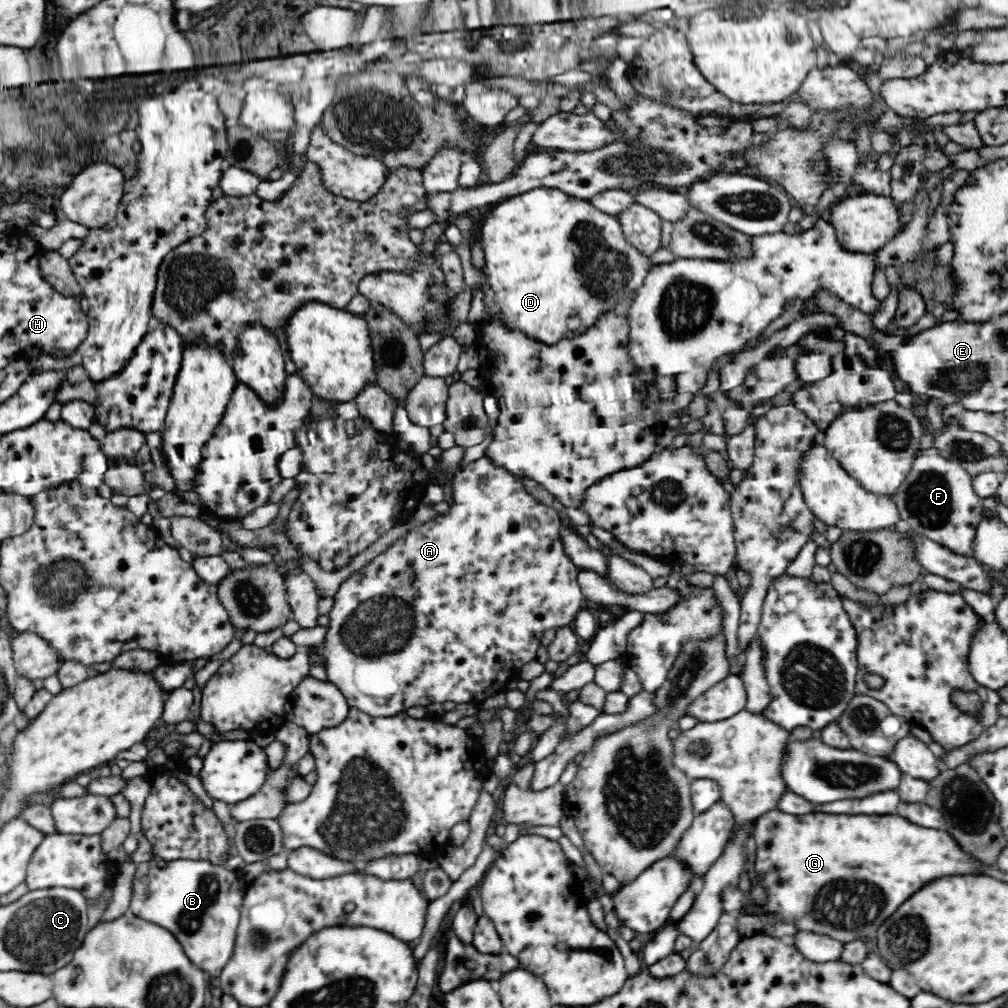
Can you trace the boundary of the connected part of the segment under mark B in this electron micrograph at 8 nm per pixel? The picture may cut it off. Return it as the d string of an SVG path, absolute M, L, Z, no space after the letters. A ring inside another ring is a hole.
M155 858L136 867L137 871L133 878L133 895L128 913L170 930L178 942L182 943L184 952L192 963L203 971L210 972L211 976L219 976L234 950L244 896L240 872L204 860L166 861Z

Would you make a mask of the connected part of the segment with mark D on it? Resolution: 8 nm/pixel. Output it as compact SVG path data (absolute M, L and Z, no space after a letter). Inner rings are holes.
M548 187L534 188L502 202L482 228L482 242L488 284L496 294L500 310L506 314L508 326L547 345L580 336L596 324L600 316L612 313L614 306L628 294L637 293L654 266L676 260L667 248L643 254L642 250L629 244L614 216L594 208L589 200Z

